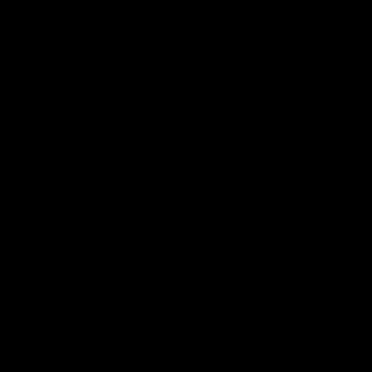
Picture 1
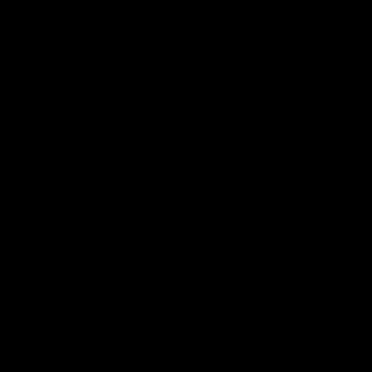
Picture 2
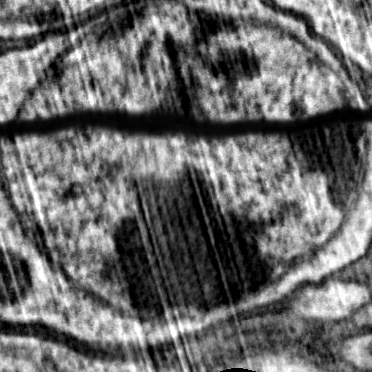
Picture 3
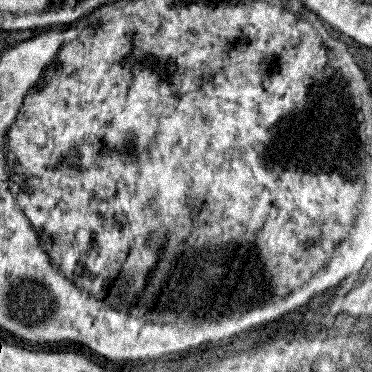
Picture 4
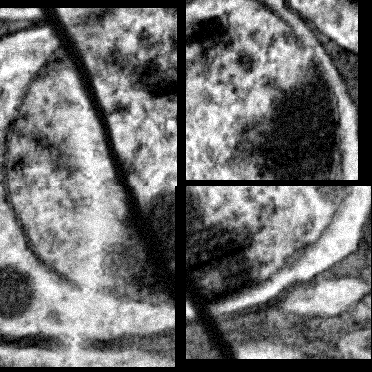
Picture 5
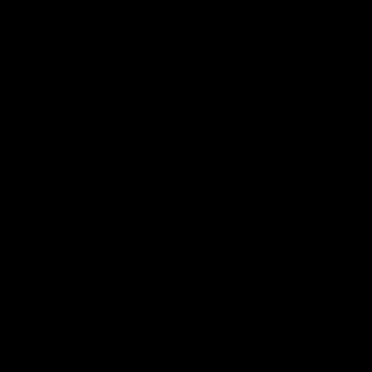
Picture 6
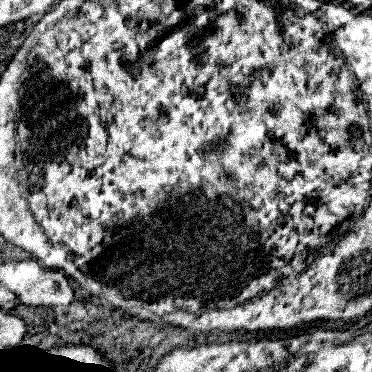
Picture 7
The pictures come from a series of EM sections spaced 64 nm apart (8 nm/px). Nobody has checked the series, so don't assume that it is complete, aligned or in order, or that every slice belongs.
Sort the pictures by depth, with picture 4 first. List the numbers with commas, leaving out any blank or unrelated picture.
4, 5, 3, 7

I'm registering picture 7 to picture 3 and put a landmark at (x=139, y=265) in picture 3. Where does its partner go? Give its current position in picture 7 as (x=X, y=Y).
(x=236, y=263)

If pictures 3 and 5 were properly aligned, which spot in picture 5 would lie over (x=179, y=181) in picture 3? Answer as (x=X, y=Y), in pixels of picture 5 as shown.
(x=151, y=203)

